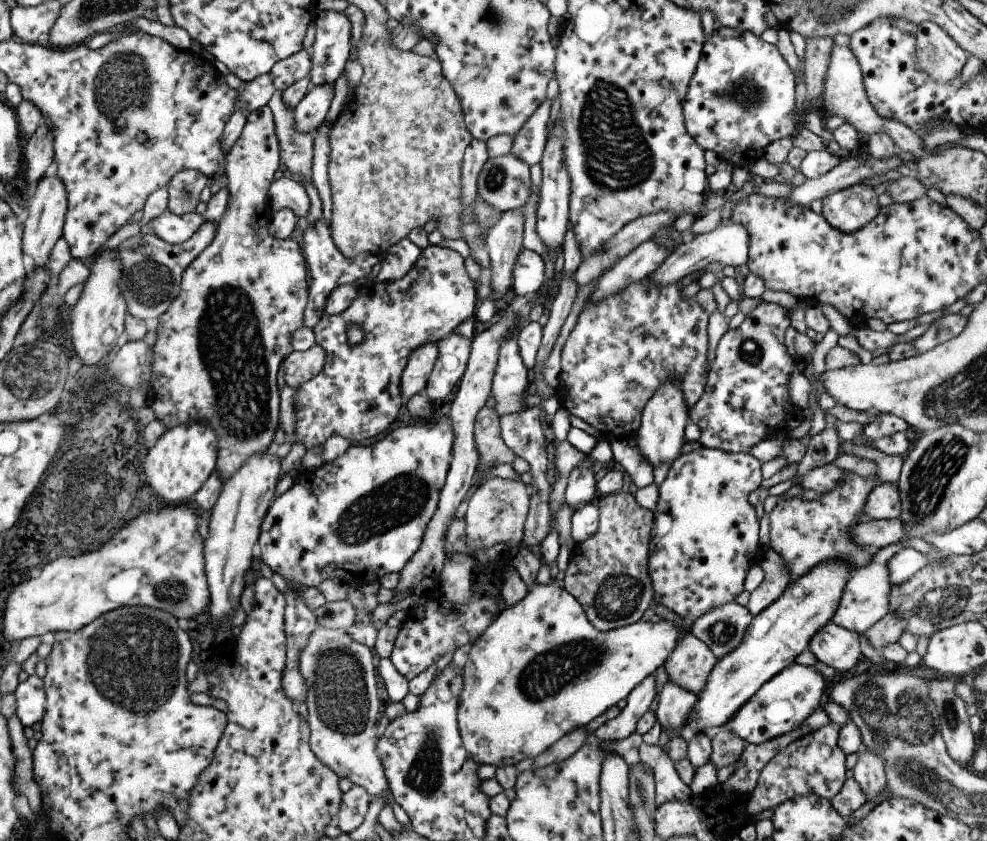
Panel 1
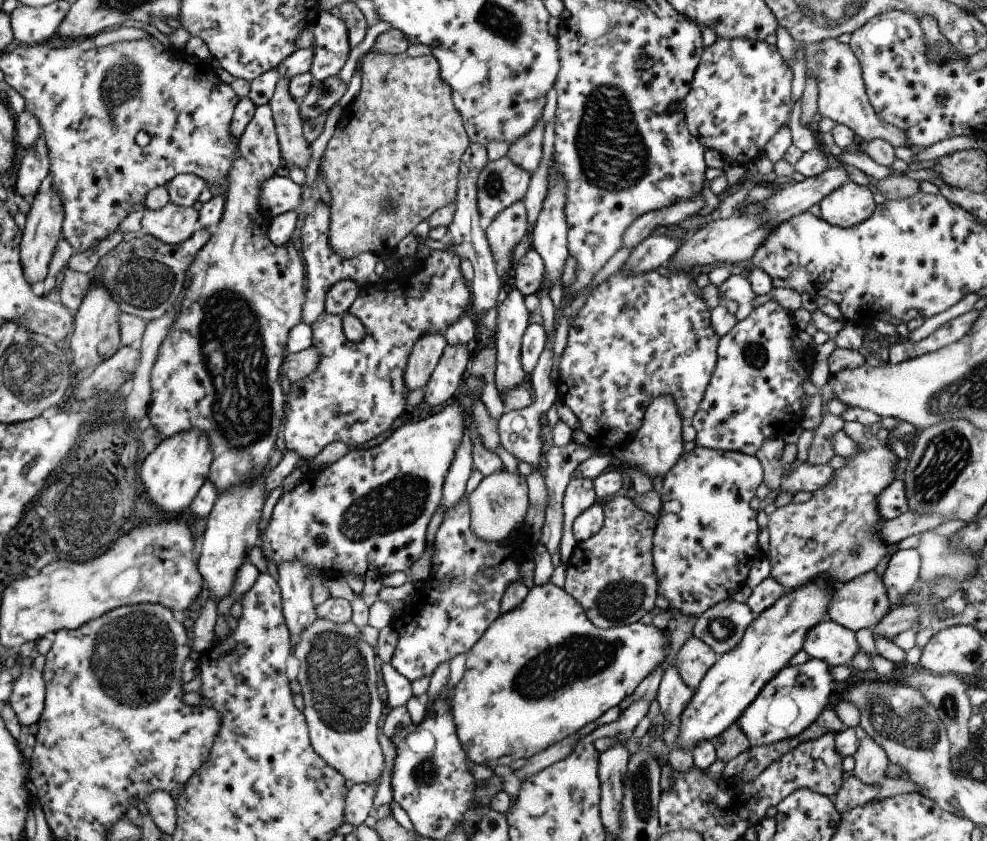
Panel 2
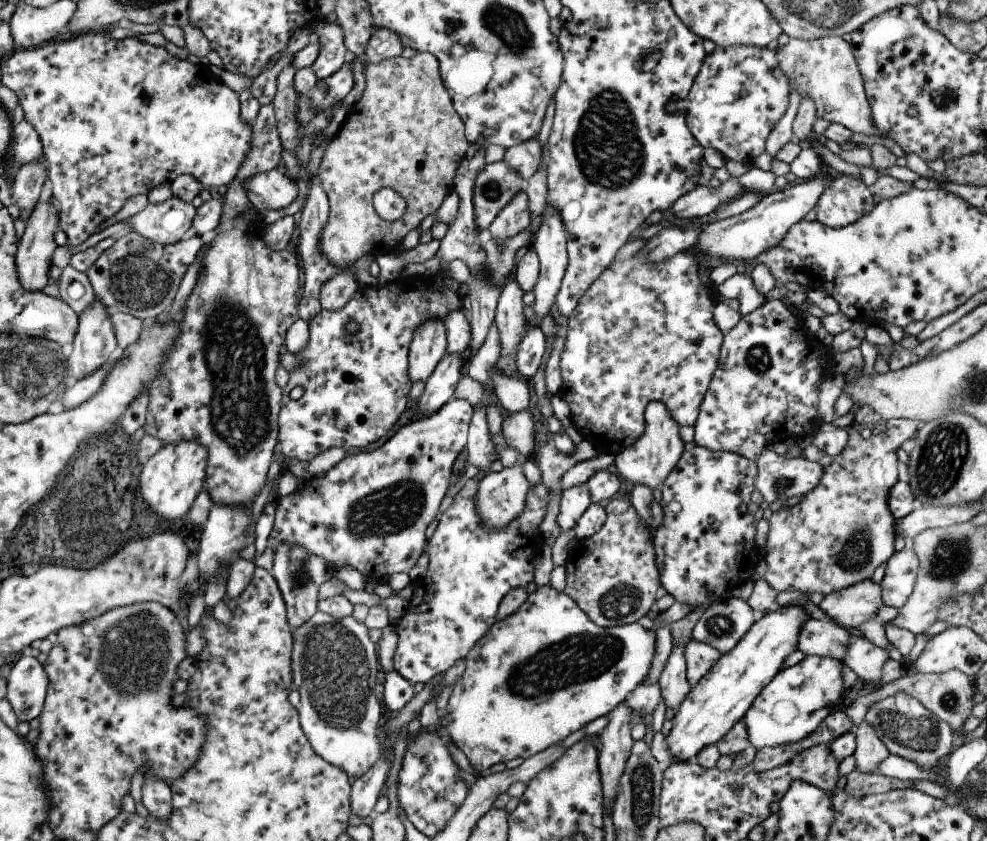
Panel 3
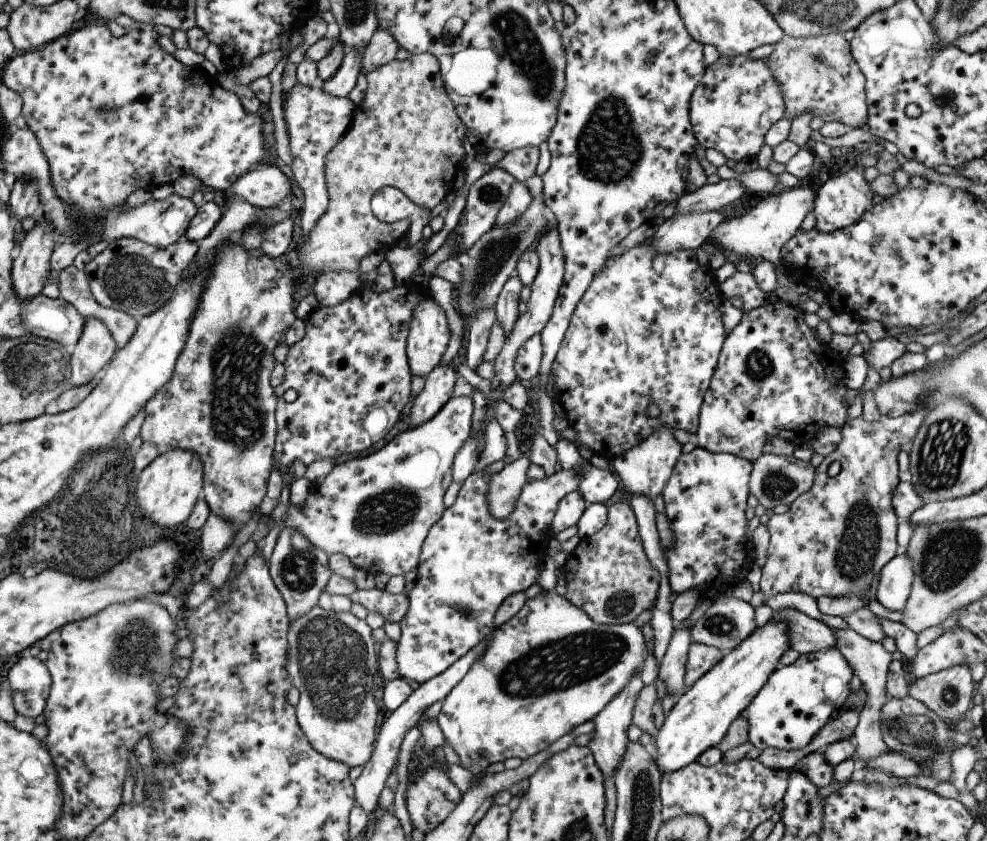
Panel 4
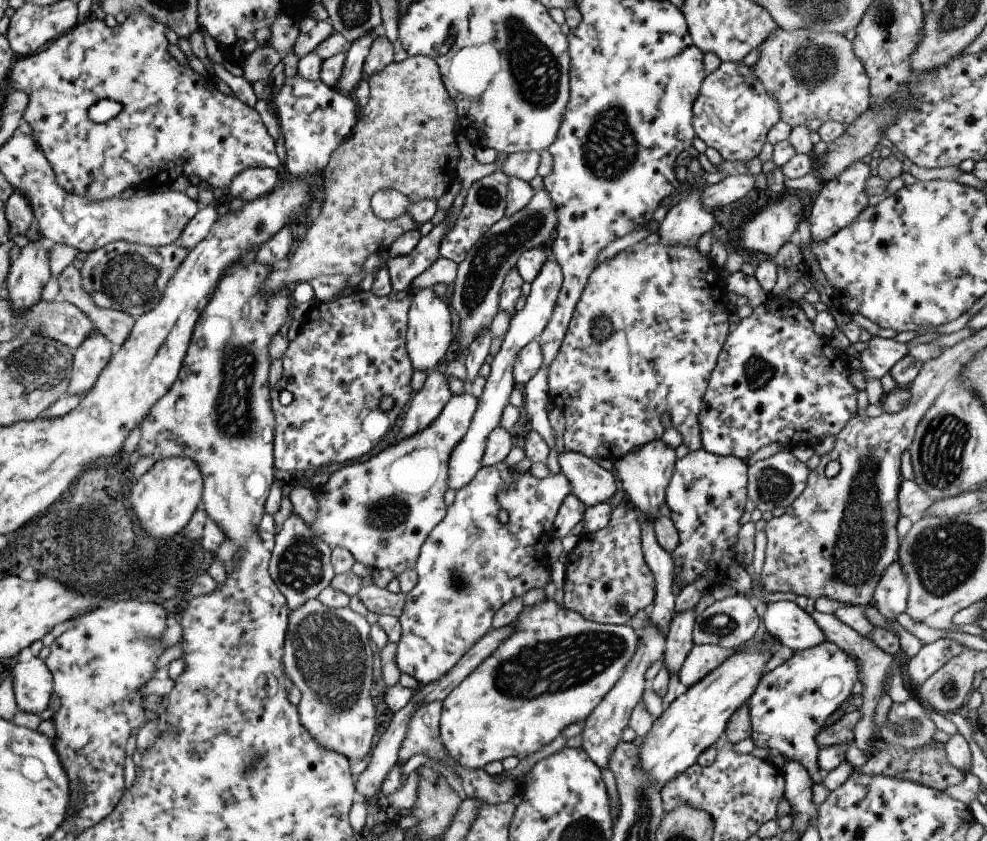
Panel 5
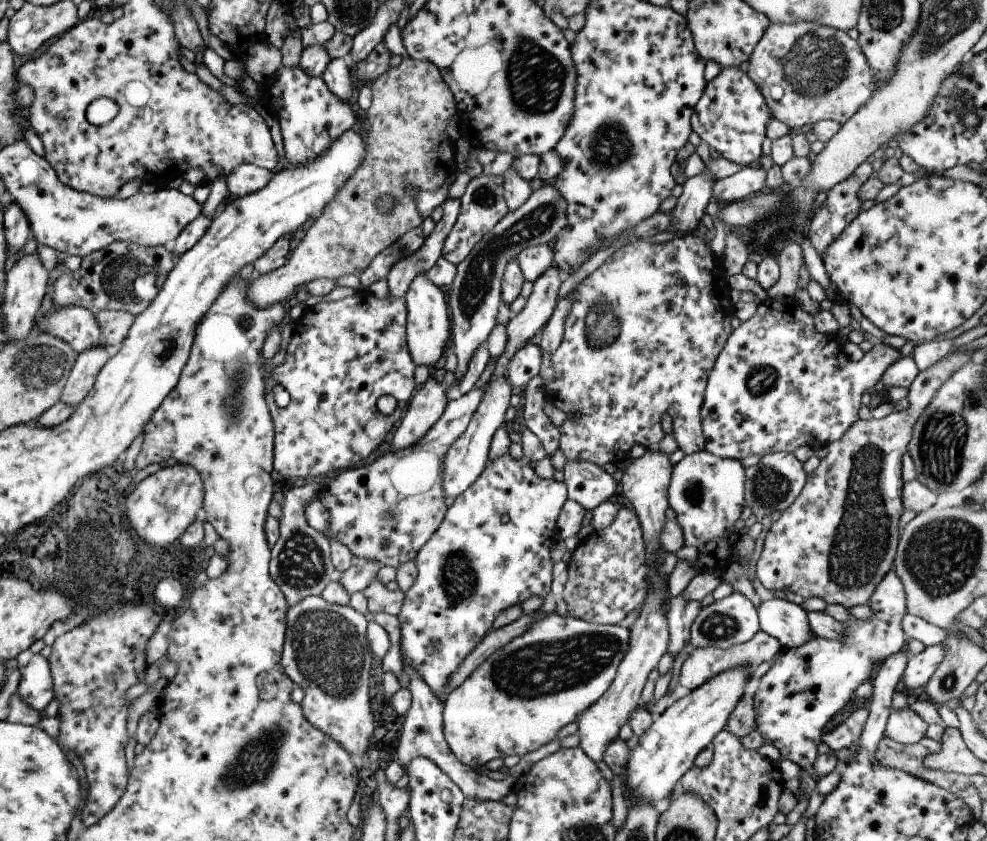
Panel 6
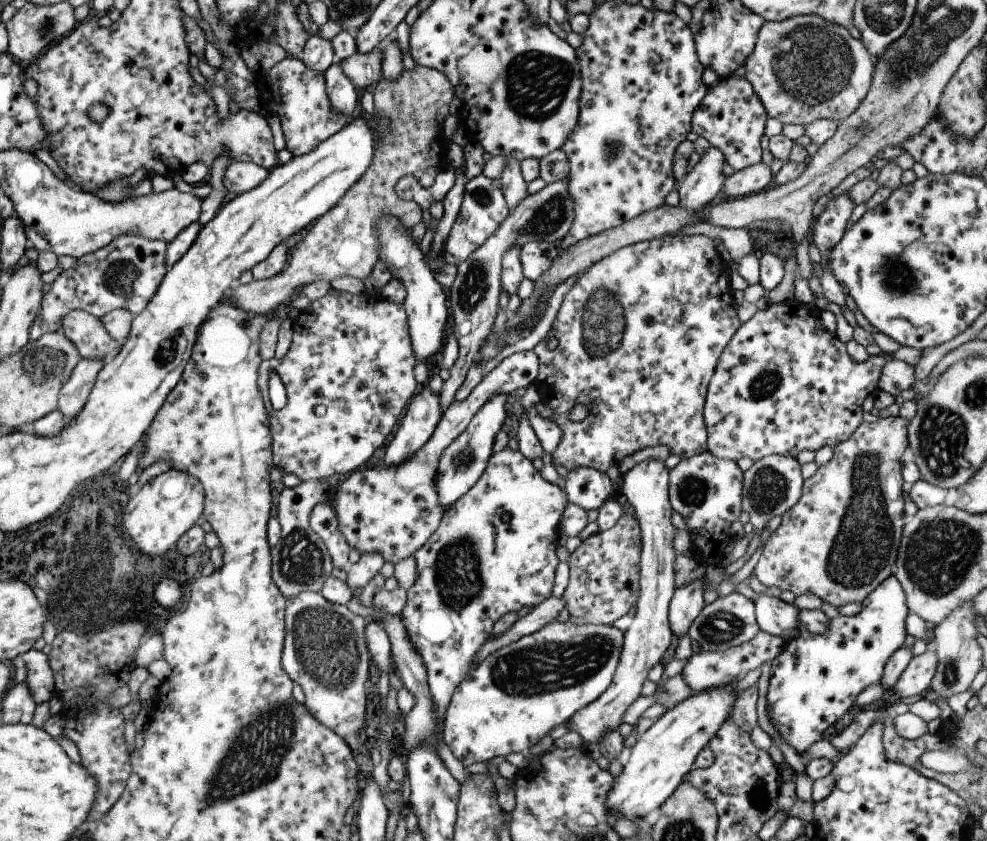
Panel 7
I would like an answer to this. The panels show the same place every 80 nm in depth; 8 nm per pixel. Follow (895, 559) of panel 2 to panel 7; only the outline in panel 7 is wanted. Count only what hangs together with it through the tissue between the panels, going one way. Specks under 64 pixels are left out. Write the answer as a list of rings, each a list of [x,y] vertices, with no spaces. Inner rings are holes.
[[[893,574],[889,575],[885,580],[882,580],[861,602],[861,608],[859,612],[855,616],[848,617],[845,615],[839,614],[839,616],[830,619],[828,622],[827,632],[816,635],[811,634],[808,630],[801,627],[799,628],[799,634],[791,640],[791,642],[787,642],[787,644],[783,647],[783,650],[772,660],[770,661],[770,669],[769,669],[769,678],[767,682],[767,690],[765,694],[766,700],[766,711],[770,713],[770,720],[775,732],[779,734],[779,738],[785,742],[785,744],[789,744],[797,754],[799,754],[803,763],[807,763],[807,760],[803,760],[804,752],[814,743],[822,738],[822,733],[829,726],[833,724],[837,718],[841,718],[845,712],[849,709],[852,700],[861,692],[863,688],[869,686],[869,684],[877,684],[879,679],[882,677],[883,667],[886,664],[886,660],[901,646],[909,643],[907,638],[906,630],[904,627],[904,620],[908,614],[908,610],[906,607],[906,598],[902,589],[902,586],[899,584],[899,581],[893,576]]]

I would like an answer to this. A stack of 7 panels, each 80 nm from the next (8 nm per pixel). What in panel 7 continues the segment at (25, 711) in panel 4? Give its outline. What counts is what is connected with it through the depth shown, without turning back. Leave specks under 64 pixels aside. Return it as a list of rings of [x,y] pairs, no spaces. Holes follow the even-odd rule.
[[[31,648],[22,653],[21,657],[26,668],[24,681],[32,701],[36,705],[48,701],[53,694],[53,677],[48,665],[48,656]]]

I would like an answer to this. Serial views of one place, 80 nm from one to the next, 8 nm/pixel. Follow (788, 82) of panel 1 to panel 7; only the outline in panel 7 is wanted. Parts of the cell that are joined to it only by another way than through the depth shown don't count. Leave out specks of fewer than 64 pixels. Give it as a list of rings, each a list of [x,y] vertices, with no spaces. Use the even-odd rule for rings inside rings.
[[[729,75],[707,87],[705,96],[691,115],[690,130],[716,148],[735,172],[760,162],[762,149],[759,138],[764,134],[767,117],[764,106],[747,79]]]

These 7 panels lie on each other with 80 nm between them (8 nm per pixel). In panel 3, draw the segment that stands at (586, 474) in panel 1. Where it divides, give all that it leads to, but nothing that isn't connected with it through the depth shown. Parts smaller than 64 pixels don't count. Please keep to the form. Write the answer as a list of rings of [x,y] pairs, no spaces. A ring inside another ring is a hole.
[[[578,484],[563,489],[558,502],[557,524],[561,531],[571,530],[577,519],[585,512],[591,503],[590,494],[586,484]]]

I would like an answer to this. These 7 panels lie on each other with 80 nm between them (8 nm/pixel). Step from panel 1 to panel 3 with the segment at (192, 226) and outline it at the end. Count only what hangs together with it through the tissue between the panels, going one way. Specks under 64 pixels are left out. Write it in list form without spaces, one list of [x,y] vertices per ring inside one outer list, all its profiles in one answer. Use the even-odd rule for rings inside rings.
[[[171,197],[159,204],[147,203],[143,210],[127,218],[131,231],[160,245],[172,245],[187,237],[196,208]]]

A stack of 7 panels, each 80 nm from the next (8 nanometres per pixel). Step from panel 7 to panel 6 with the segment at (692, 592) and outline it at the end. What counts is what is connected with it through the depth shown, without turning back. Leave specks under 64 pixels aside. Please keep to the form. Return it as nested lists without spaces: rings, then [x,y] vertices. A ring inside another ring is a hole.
[[[681,595],[669,598],[669,608],[666,610],[668,628],[666,652],[669,652],[673,658],[688,643],[691,623],[699,614],[700,608],[697,601],[686,601]]]

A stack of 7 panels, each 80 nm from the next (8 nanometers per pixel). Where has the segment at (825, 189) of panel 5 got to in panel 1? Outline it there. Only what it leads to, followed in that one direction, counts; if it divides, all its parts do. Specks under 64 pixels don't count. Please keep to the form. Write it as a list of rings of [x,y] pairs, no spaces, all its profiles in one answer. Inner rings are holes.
[[[853,184],[821,199],[821,216],[828,226],[852,234],[871,222],[879,210],[877,194],[867,184]]]

